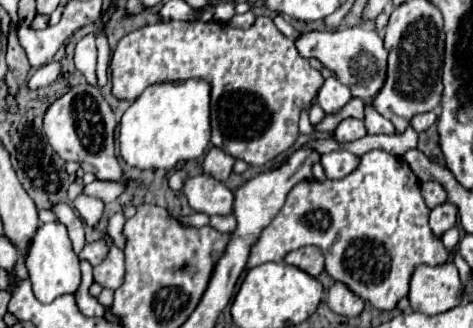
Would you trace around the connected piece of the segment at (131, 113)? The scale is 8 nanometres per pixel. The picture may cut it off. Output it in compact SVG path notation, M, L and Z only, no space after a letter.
M204 79L150 85L122 115L120 155L136 169L172 169L180 159L198 159L210 145L210 85Z

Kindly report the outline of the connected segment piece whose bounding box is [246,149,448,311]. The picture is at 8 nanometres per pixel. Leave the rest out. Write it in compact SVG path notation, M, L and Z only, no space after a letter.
M382 149L368 151L368 153L364 153L364 155L360 157L360 165L358 165L348 177L342 177L342 179L336 179L336 181L326 179L324 183L310 179L310 181L302 181L302 183L294 185L292 191L290 191L288 197L286 197L284 207L276 213L276 217L270 221L270 225L268 225L266 229L262 229L260 237L258 237L256 243L252 245L250 257L248 257L248 263L246 263L246 271L252 269L252 267L256 267L256 265L270 263L270 261L282 263L284 257L286 257L290 251L294 251L294 249L298 249L298 247L304 247L304 245L316 245L316 247L322 249L322 253L324 253L324 257L326 257L326 271L328 271L328 275L330 275L332 279L346 283L358 297L362 297L364 301L368 301L372 307L392 311L392 309L396 307L396 303L398 303L402 297L408 295L408 279L410 279L410 275L412 275L412 271L414 271L416 265L420 265L420 263L426 263L426 265L440 265L440 263L446 263L446 261L448 261L448 251L446 251L446 247L442 245L442 241L440 241L440 239L430 231L430 227L428 227L428 215L430 215L430 209L426 207L426 203L424 203L424 199L422 199L422 195L420 195L420 179L412 173L410 165L408 165L402 157L390 155L390 153L382 151Z

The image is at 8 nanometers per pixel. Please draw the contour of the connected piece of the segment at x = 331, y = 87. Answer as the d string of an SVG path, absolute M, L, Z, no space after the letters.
M328 77L316 97L316 103L326 111L326 115L332 115L338 113L350 99L352 99L350 89L336 77Z

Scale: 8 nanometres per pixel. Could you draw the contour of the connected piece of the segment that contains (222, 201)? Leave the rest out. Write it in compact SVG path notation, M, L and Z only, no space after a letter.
M202 173L196 177L186 177L182 193L186 195L186 199L194 211L200 211L206 215L232 213L234 193L224 183L210 177L208 173Z

